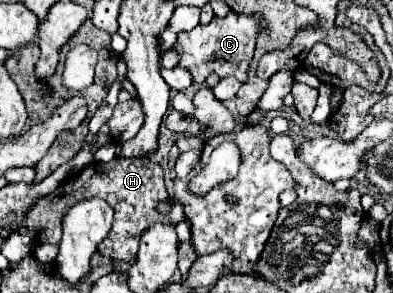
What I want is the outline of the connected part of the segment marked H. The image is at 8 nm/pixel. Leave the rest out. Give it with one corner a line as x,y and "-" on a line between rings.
115,157
109,163
93,161
73,179
67,177
51,195
39,199
35,203
33,211
29,213
29,219
25,221
27,231
21,231
21,235
27,235
35,245
37,243
58,245
62,237
63,215
69,211
69,205
79,203
79,201
89,199
89,197
101,197
115,211
113,229
109,231
109,235
103,241
103,255
113,259
115,263
135,263
141,233
145,231
145,227
149,227
149,223
163,221
165,217
169,221
175,221
175,223
185,219
181,203
173,203
169,213
161,215
157,211
159,203
169,201
169,193
165,191
165,179
163,179
163,167
161,165
153,163
147,157
135,157
135,159

